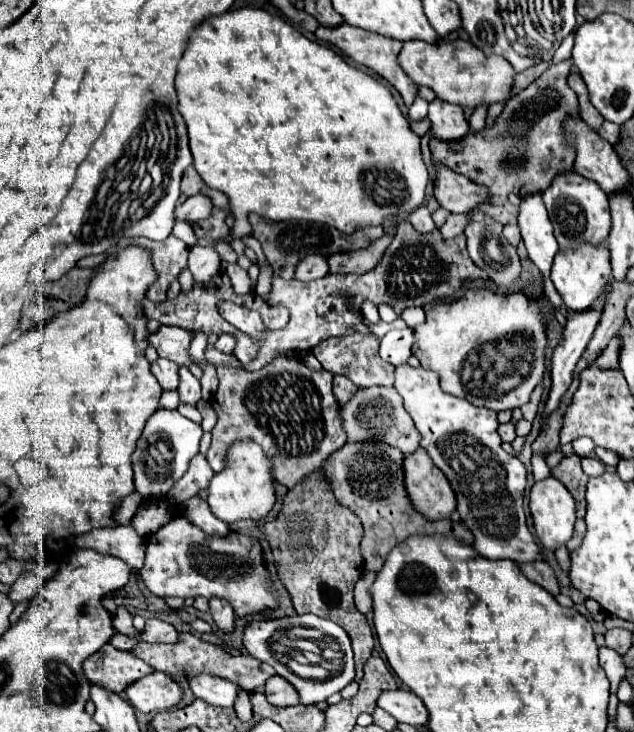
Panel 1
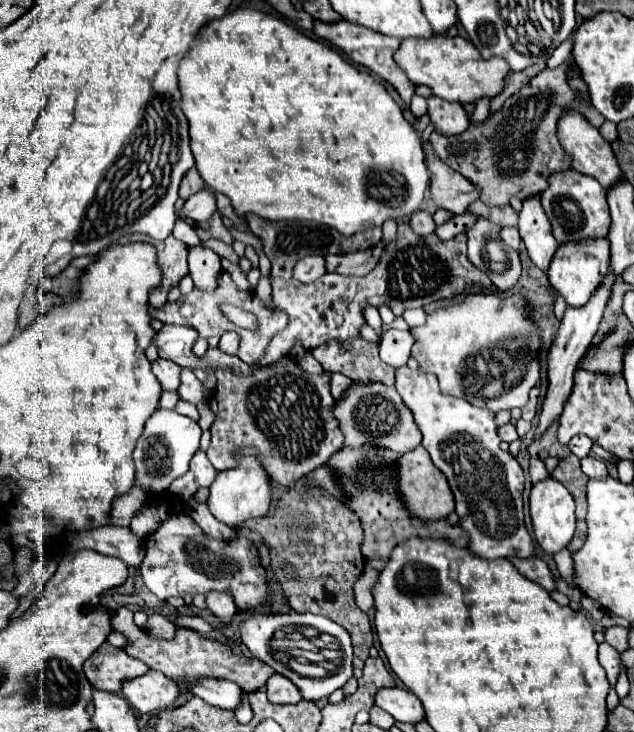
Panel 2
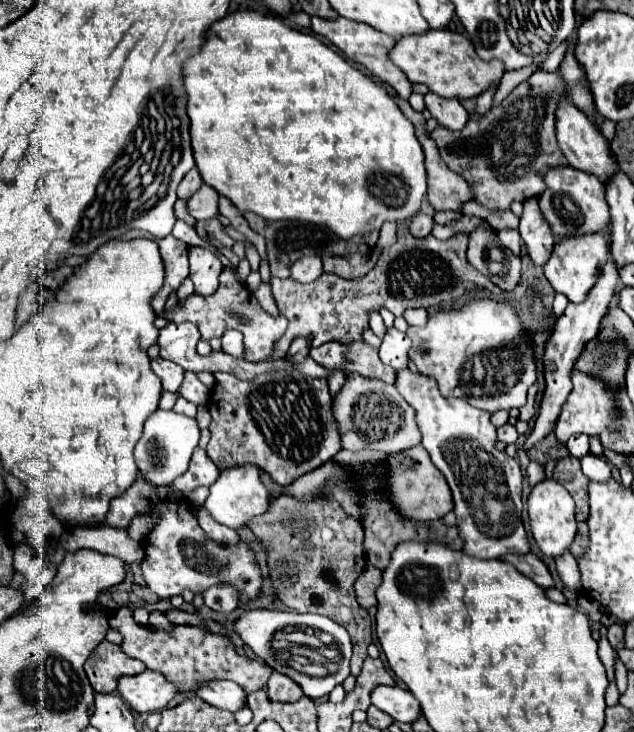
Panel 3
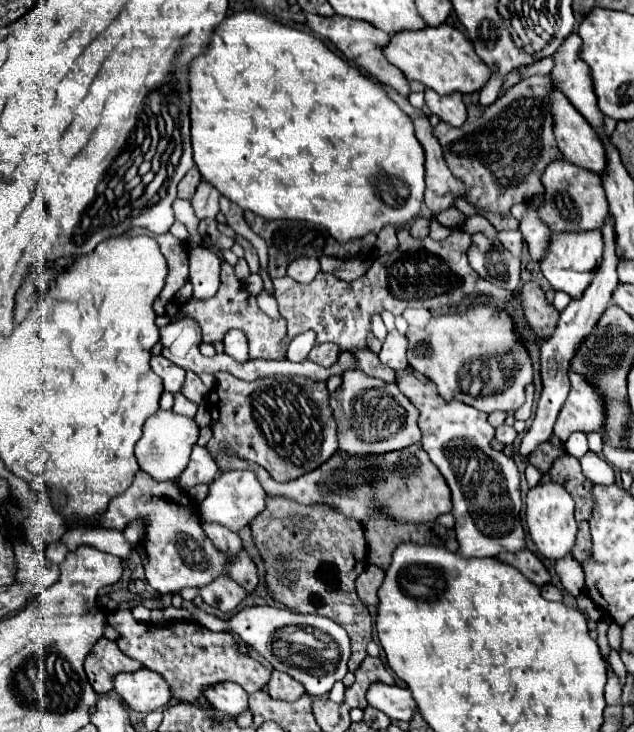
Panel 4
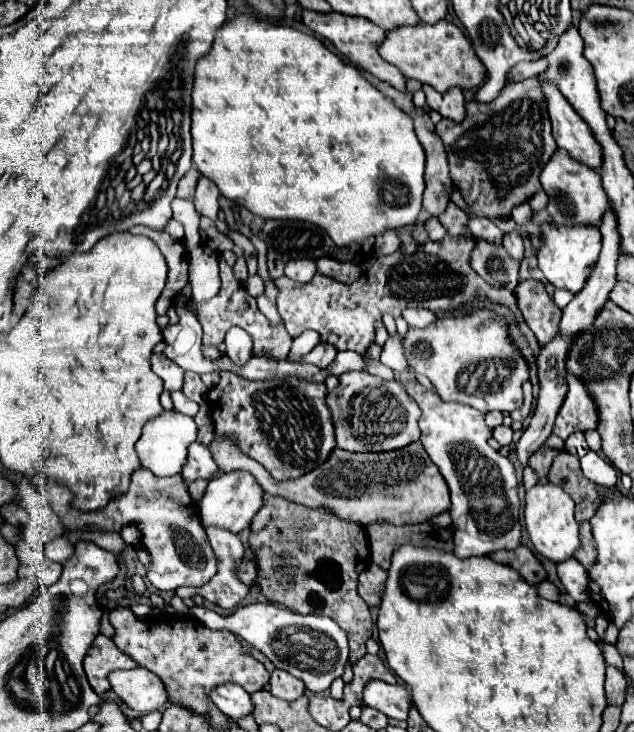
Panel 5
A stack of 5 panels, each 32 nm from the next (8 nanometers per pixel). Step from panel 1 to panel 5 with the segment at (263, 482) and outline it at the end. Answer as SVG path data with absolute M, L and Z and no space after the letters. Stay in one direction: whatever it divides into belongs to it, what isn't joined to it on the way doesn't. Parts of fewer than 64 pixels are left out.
M248 472L222 474L222 476L212 478L208 482L208 488L206 488L202 500L196 502L198 518L200 518L202 526L218 526L218 528L224 528L224 530L238 534L238 532L242 532L244 528L250 526L254 514L260 510L262 494L264 492L262 492L262 488L258 486L258 482L254 480L252 474L248 474Z

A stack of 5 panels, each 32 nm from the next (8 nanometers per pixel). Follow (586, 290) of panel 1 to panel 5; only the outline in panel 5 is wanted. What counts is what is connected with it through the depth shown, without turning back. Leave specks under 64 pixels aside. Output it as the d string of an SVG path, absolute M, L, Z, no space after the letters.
M550 222L540 224L540 248L538 266L546 280L556 288L566 288L570 292L582 290L592 264L600 254L600 232L594 226L554 226Z

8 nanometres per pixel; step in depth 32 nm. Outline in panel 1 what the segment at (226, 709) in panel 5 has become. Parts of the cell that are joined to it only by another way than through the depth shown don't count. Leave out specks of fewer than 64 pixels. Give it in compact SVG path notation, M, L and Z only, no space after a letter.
M198 674L192 676L190 688L196 698L202 698L204 702L220 708L234 708L234 702L238 698L238 686L230 680L222 680L218 676L210 674Z

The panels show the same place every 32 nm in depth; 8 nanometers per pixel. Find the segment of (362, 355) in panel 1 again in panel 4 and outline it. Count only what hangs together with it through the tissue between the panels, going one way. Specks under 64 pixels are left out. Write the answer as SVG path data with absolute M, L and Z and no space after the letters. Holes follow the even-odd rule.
M322 344L322 346L314 346L310 350L308 360L314 362L314 364L318 364L318 366L328 368L328 366L332 366L336 362L338 354L340 354L340 348L338 346L334 346L334 344ZM364 348L364 350L354 350L354 354L358 356L358 368L362 370L362 372L366 372L366 374L370 374L370 376L374 376L374 378L382 378L382 380L386 380L386 382L394 382L394 370L390 370L388 366L382 366L382 362L378 360L378 356L374 356L368 348Z

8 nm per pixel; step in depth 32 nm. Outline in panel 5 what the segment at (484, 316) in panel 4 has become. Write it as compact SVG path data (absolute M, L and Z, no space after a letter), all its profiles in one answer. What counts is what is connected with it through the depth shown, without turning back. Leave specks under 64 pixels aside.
M476 310L466 316L466 318L438 318L436 324L428 326L428 328L410 328L404 336L404 354L406 354L406 360L408 360L408 366L412 368L414 374L422 374L426 376L432 386L436 388L436 394L440 394L440 398L444 402L458 402L458 404L468 404L480 412L490 412L490 410L500 410L500 412L512 412L516 410L520 404L522 404L522 382L528 380L528 364L524 362L524 358L520 356L520 352L516 348L512 348L512 344L508 342L507 321L505 317L500 317L490 310Z

